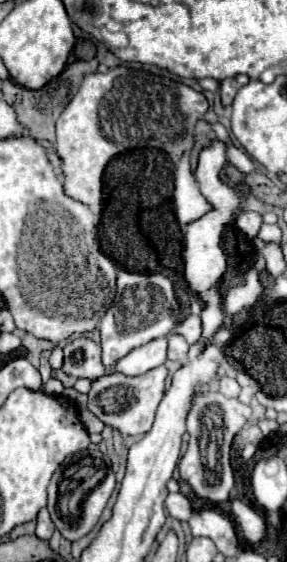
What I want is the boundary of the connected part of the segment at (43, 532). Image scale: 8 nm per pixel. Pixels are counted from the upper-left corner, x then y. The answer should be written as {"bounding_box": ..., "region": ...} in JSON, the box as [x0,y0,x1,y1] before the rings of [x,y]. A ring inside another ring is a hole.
{"bounding_box":[35,508,55,540],"region":[[[43,508],[43,510],[39,512],[37,522],[39,522],[39,524],[37,524],[35,534],[37,534],[41,540],[49,540],[51,534],[53,534],[53,530],[55,530],[55,526],[53,526],[53,522],[51,522],[51,518],[49,518],[49,510],[47,510],[47,508]]]}

